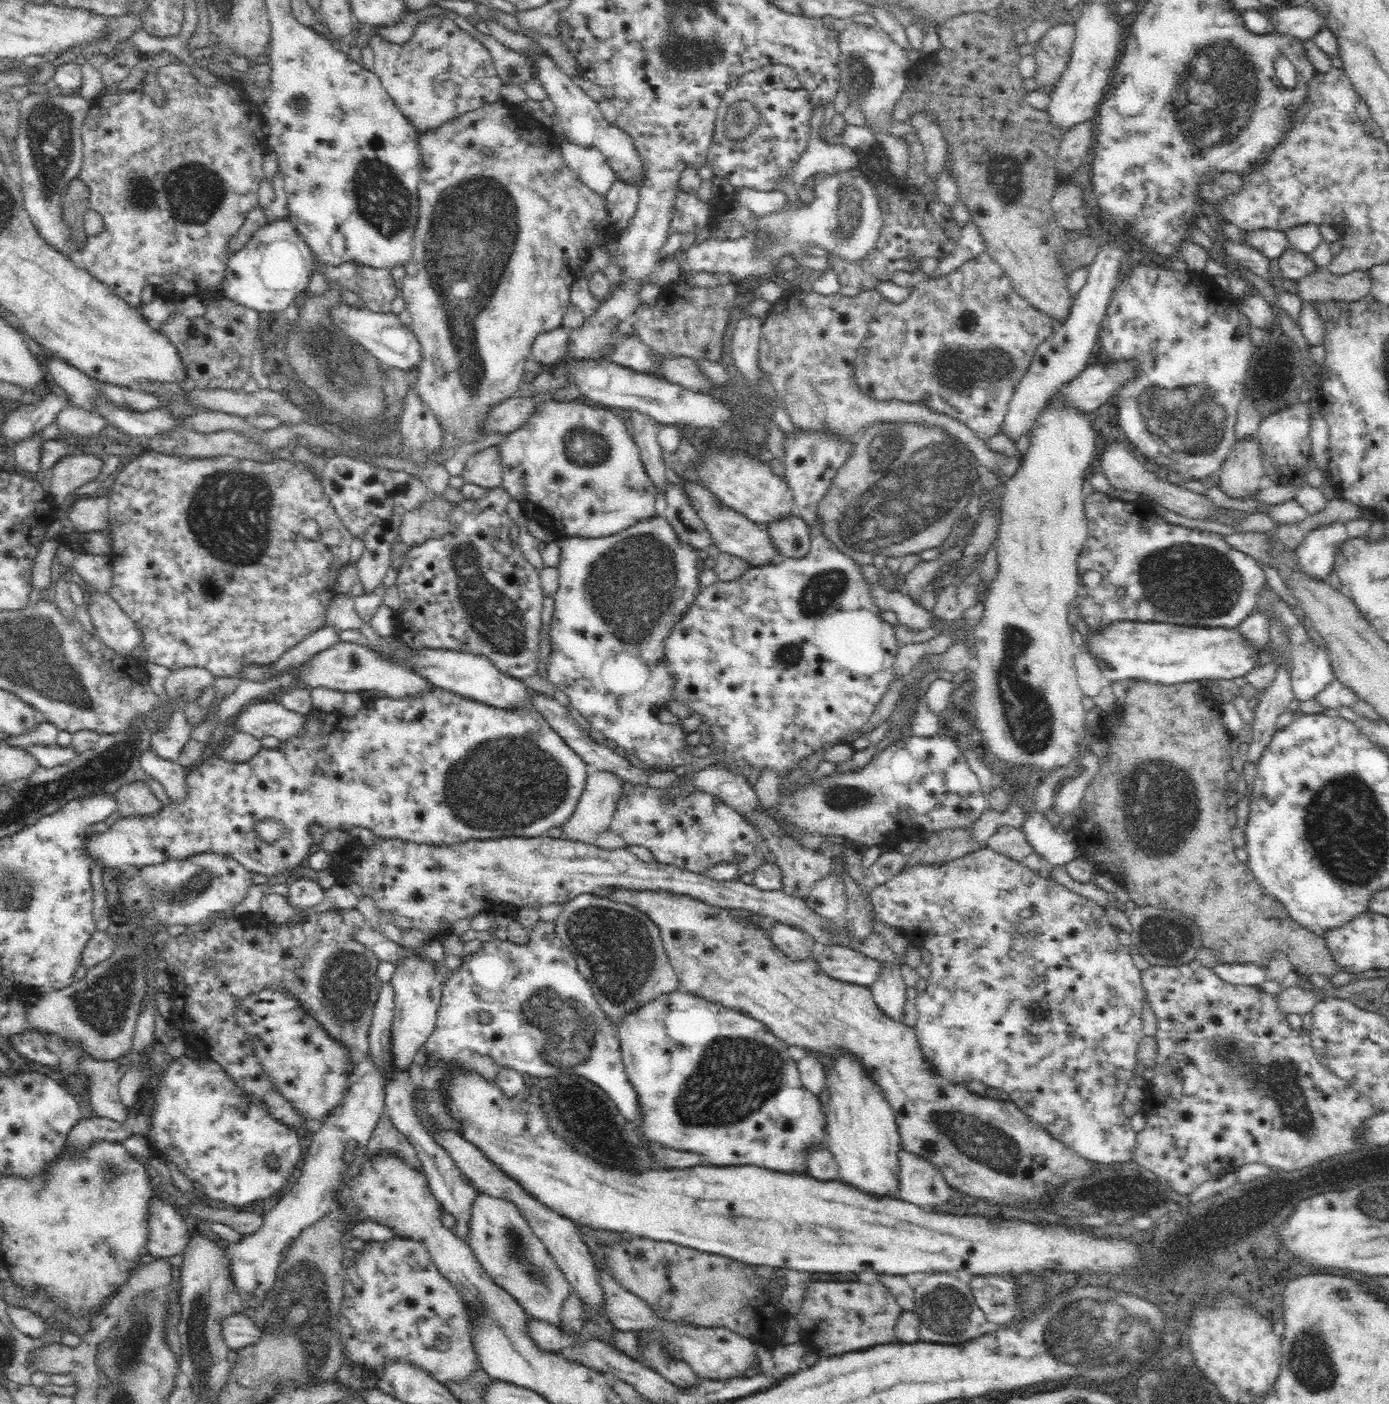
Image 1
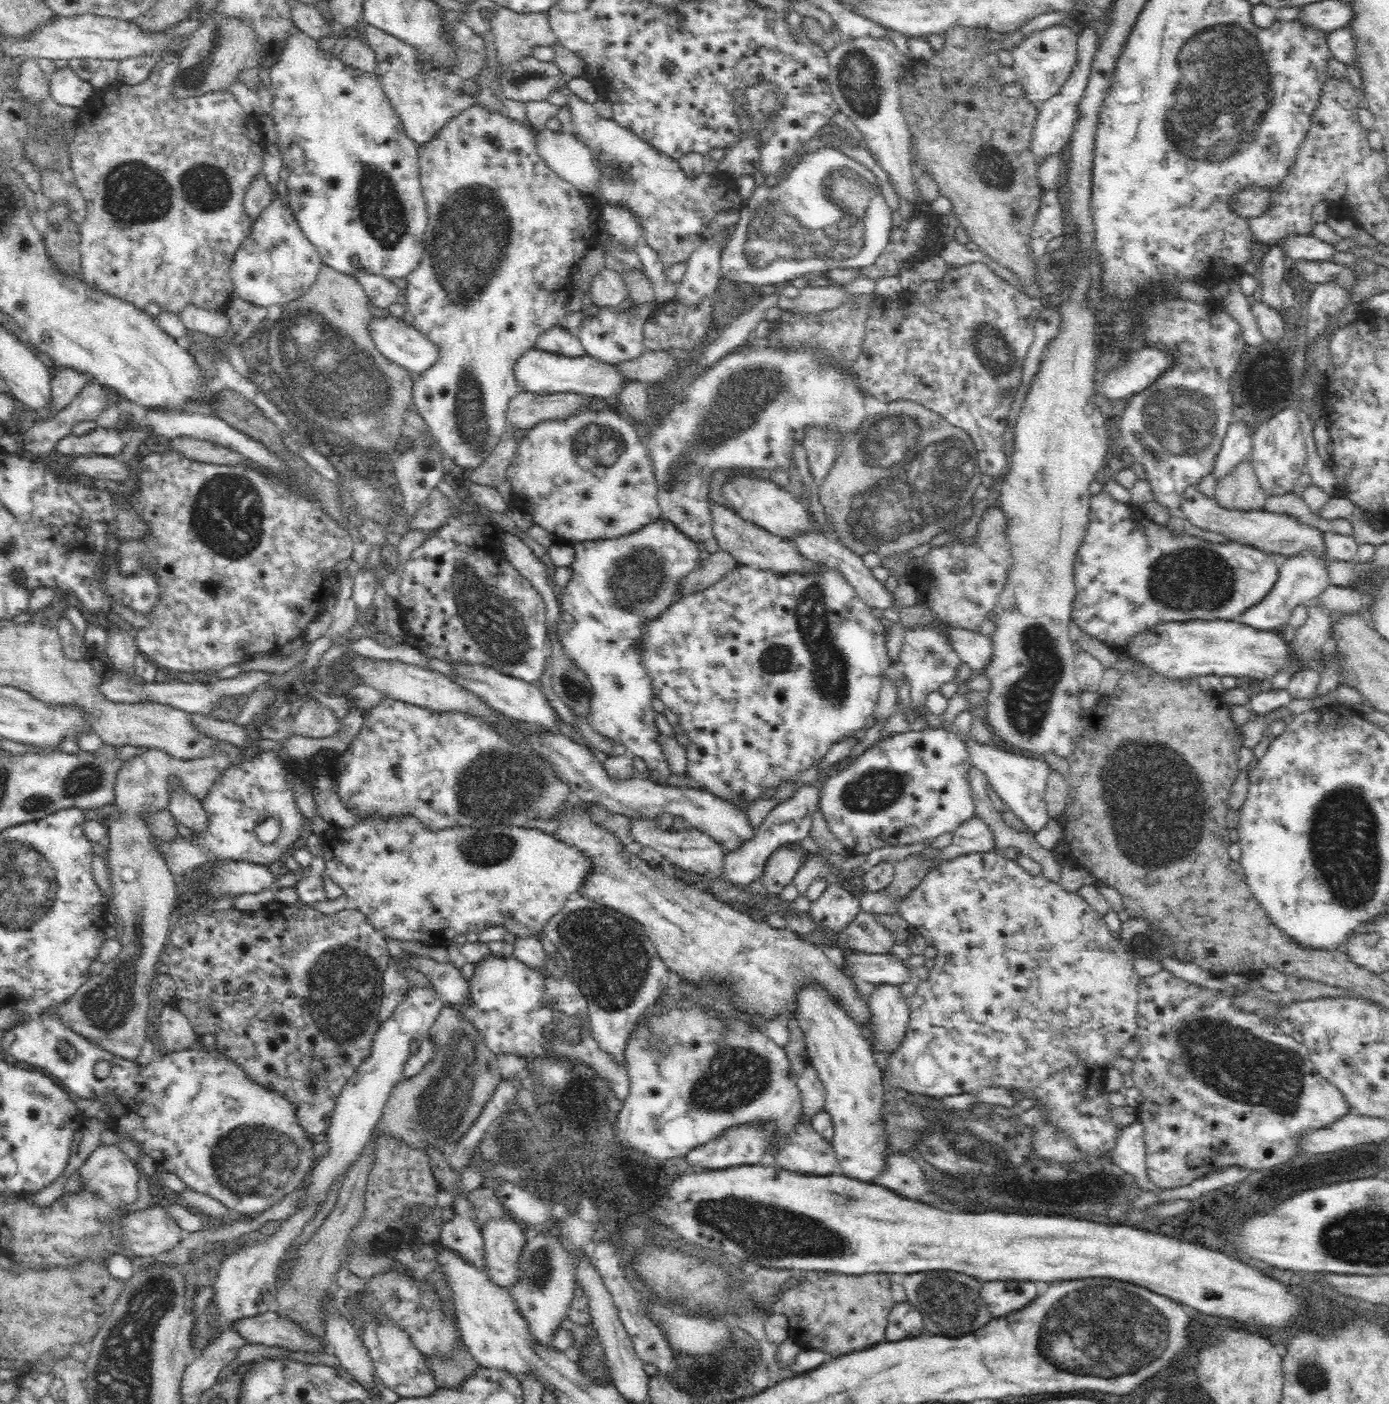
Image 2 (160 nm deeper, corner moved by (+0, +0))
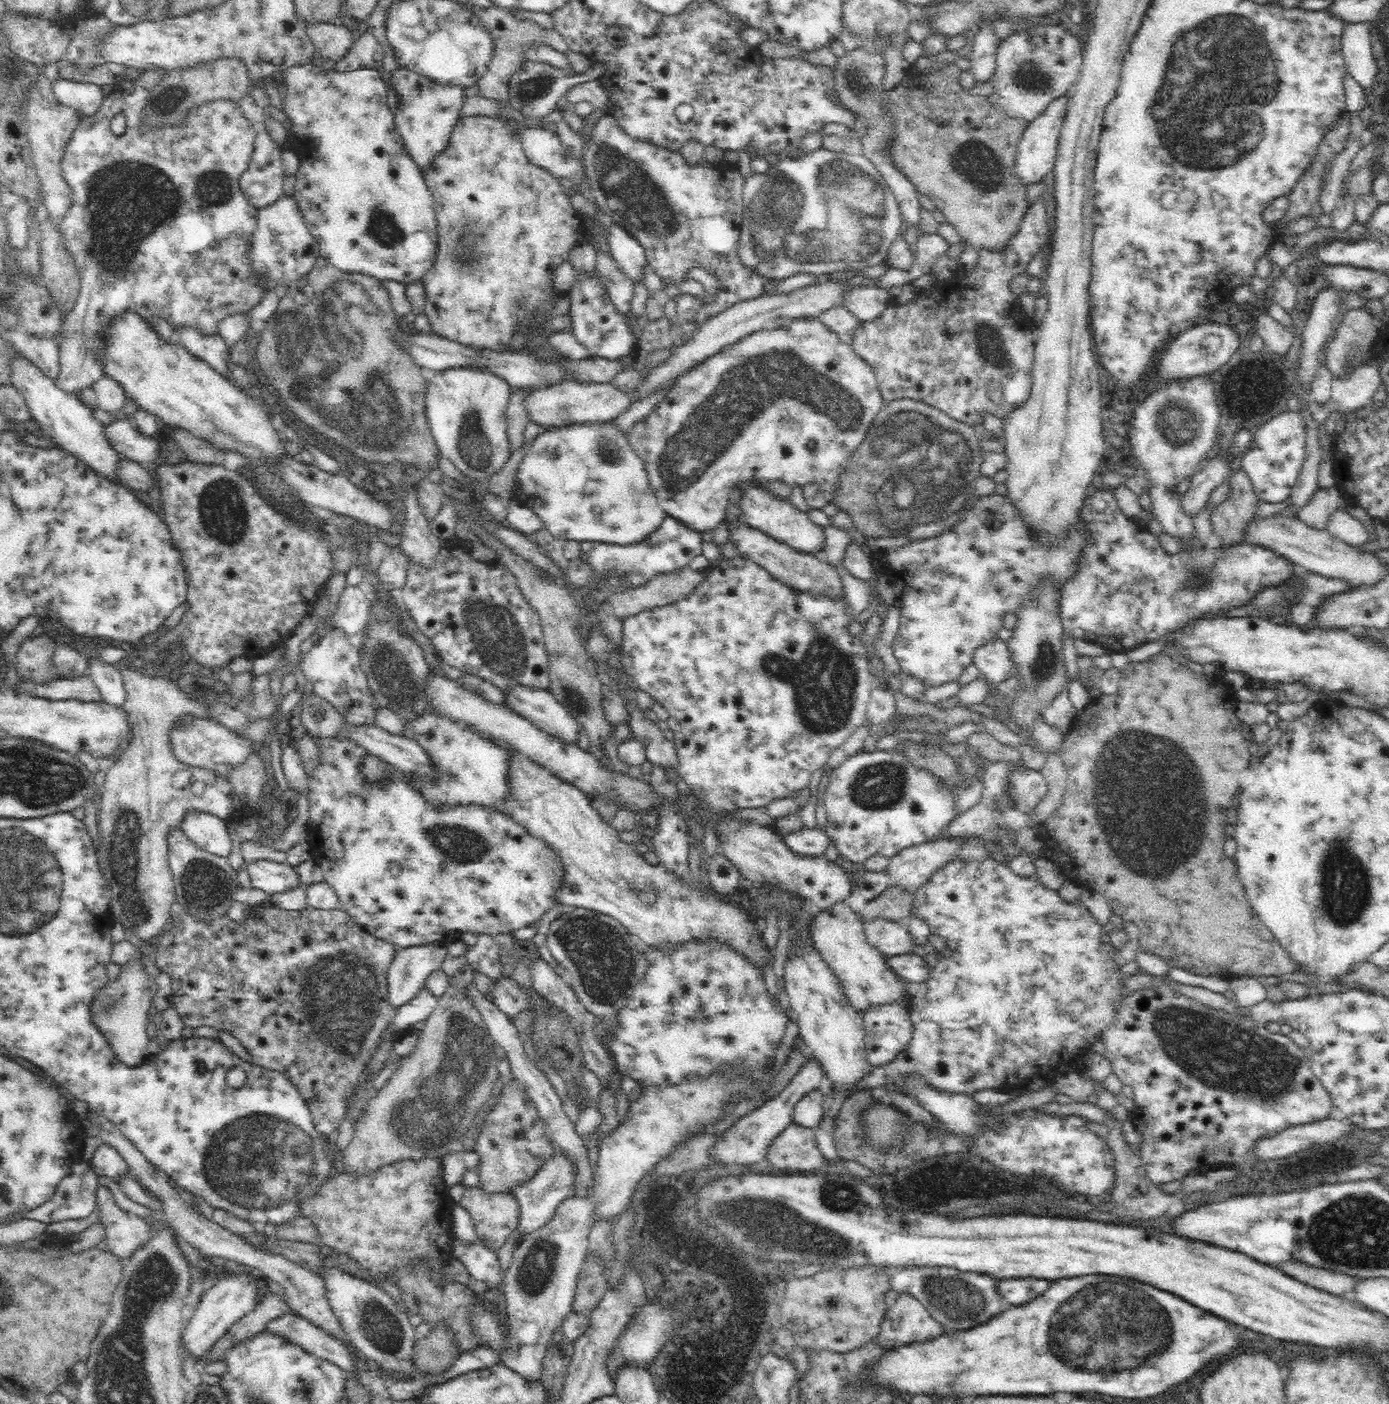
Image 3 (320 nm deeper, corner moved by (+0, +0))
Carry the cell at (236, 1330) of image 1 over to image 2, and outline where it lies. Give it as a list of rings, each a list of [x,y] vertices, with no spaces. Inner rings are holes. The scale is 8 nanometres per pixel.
[[[274,1310],[234,1320],[229,1328],[234,1329],[244,1339],[244,1344],[258,1344],[260,1347],[286,1346],[294,1351],[296,1348],[302,1351],[316,1348],[316,1341],[312,1337],[302,1335],[302,1331],[292,1323],[278,1319]]]

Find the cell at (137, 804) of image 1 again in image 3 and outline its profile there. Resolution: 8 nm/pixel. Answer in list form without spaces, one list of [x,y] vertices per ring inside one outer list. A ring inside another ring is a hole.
[[[179,826],[170,828],[164,837],[166,837],[169,865],[175,882],[175,901],[182,904],[192,916],[198,919],[218,917],[219,914],[227,913],[233,901],[247,903],[250,906],[270,901],[271,895],[266,892],[240,888],[238,871],[228,863],[227,857],[200,849]]]

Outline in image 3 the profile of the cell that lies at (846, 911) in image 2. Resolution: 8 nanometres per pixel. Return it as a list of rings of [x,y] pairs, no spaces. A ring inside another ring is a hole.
[[[846,900],[837,901],[830,907],[813,912],[812,922],[808,926],[807,942],[809,946],[817,950],[818,957],[828,966],[828,969],[834,973],[834,976],[841,982],[843,991],[849,1000],[849,1003],[855,1009],[866,1010],[874,1004],[884,1004],[890,1000],[900,1000],[904,1004],[909,1003],[909,999],[903,997],[903,983],[890,969],[888,969],[886,958],[879,950],[868,947],[863,932],[863,918],[850,908]]]

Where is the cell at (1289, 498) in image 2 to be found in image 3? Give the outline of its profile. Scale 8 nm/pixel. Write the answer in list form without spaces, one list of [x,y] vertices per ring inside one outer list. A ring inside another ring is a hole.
[[[1346,509],[1337,510],[1327,520],[1326,529],[1334,538],[1339,538],[1349,545],[1360,545],[1368,541],[1366,526],[1352,517]]]

